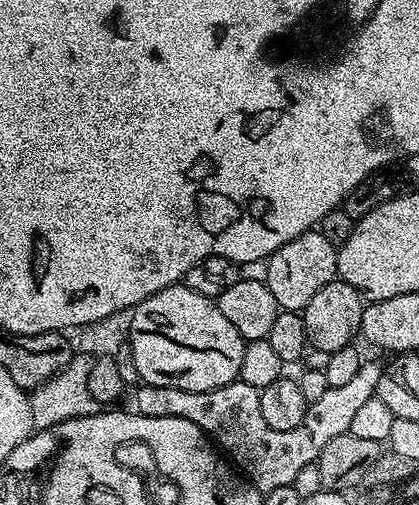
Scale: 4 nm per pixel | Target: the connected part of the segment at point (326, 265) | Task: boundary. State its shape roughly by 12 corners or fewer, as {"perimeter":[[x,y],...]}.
{"perimeter":[[314,229],[269,256],[264,283],[300,313],[338,278],[337,248]]}

